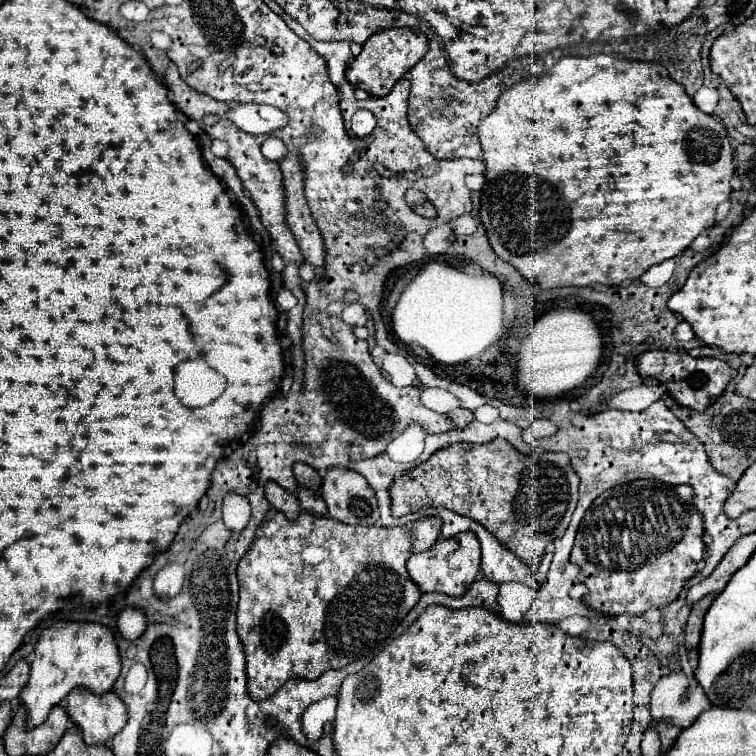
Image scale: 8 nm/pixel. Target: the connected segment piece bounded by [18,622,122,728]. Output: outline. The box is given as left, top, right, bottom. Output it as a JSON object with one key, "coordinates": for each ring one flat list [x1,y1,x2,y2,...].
{"coordinates":[[62,622,42,630,34,648,34,660,30,664,30,678,18,696,18,700,26,706,26,726,40,726,48,718,50,710,78,686,84,686,96,694,108,692,120,676,120,664,122,662,114,634,106,626,88,622]]}

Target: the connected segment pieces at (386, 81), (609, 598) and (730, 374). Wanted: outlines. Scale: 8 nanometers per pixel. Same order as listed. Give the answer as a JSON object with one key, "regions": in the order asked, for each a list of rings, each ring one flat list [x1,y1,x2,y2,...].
{"regions":[[[390,28,372,34,362,46,360,56,348,68,348,82,356,88,362,88,370,96,386,96,392,86,428,52,428,40,420,30,412,28]],[[634,480,602,492,584,514,570,562,578,564,586,576,588,594,584,604,604,616,630,614,640,616,648,608,662,608,674,602,680,590,698,572,698,562,704,556,704,520,694,506,690,486,672,486,656,480]],[[648,350,638,356,636,360,638,374,642,378,656,378,658,382,666,384,668,394,686,408,692,410,706,410,720,394,726,390,728,382,736,376,736,370,732,370,724,360,716,358,692,358,688,352,670,352,670,350]]]}

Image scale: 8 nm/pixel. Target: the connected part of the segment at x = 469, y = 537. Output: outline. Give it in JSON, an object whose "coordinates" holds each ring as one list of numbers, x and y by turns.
{"coordinates":[[462,532,448,540,438,540,430,550,412,554,406,564,406,570,412,582,422,592,442,592,446,596,462,596,476,580,476,574,480,570,480,542,472,532]]}

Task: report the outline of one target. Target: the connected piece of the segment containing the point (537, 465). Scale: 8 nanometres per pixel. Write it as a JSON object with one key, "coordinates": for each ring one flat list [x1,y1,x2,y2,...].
{"coordinates":[[494,440,474,446,474,458,466,458,466,444,464,450,462,444,452,444,432,454,432,458,428,458,414,470,396,478,390,488,390,498,392,516,396,518,428,506,448,508,460,516,468,516,470,520,482,524,502,546,506,546,512,554,524,560,530,568,536,568,544,556,546,544,562,536,570,524,570,518,578,504,578,476,570,466,568,454,544,452,544,458,532,458,520,454,514,446,510,446,504,440]]}

